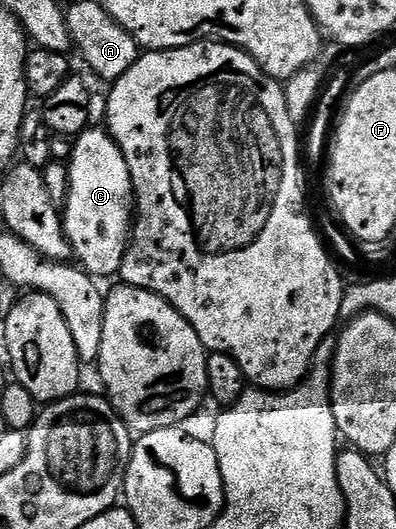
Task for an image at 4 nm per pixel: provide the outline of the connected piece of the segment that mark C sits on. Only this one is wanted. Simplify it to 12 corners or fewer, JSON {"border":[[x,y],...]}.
{"border":[[101,126],[73,140],[63,223],[90,276],[121,271],[131,174]]}

